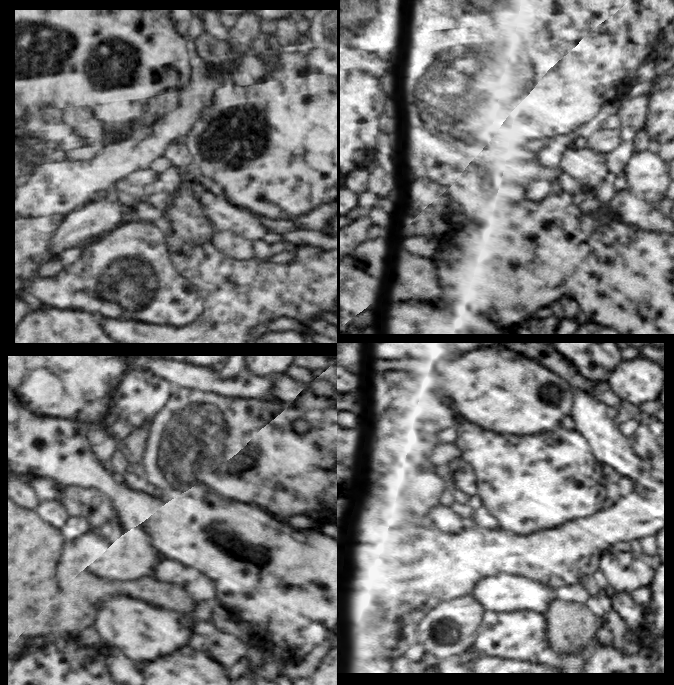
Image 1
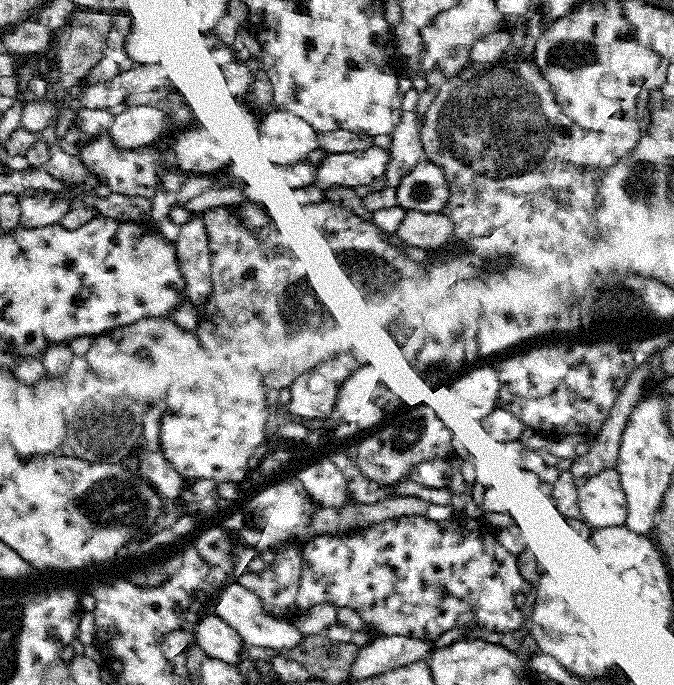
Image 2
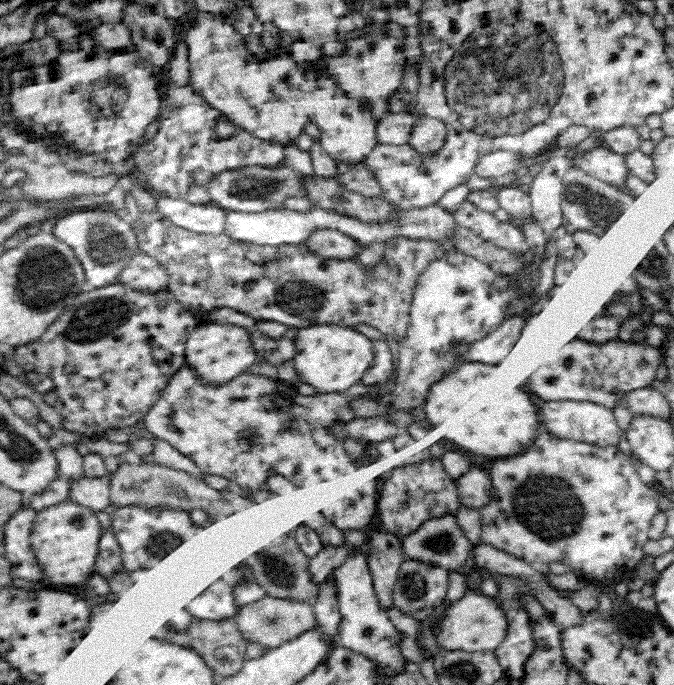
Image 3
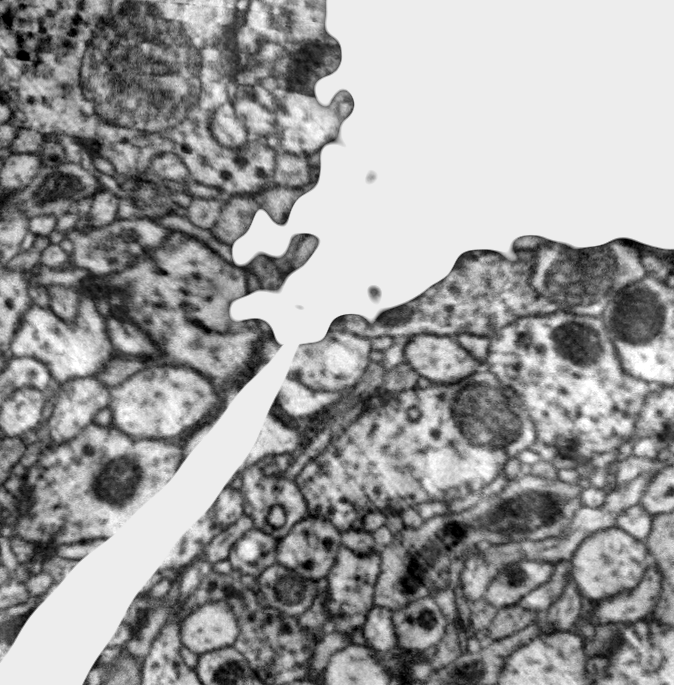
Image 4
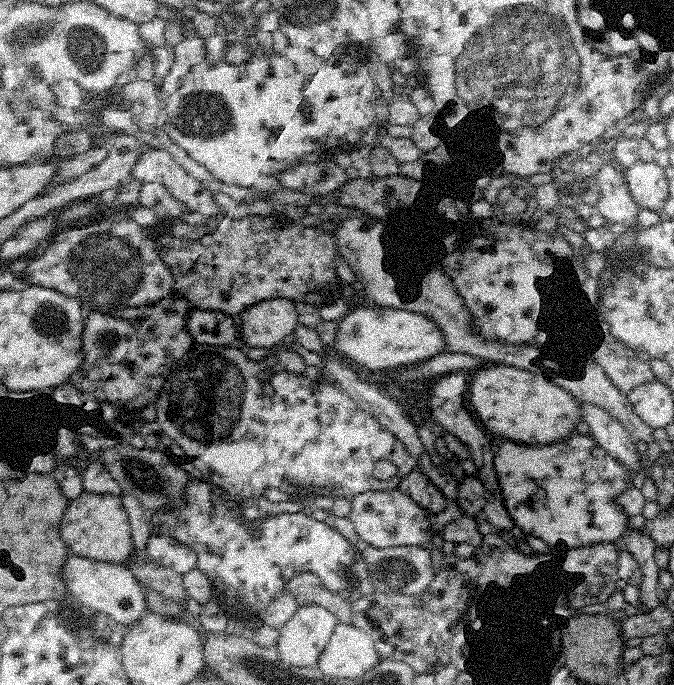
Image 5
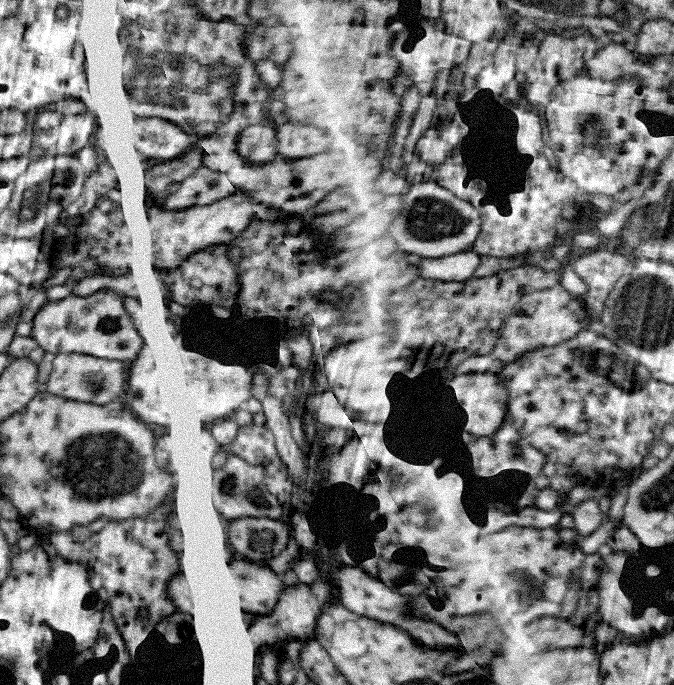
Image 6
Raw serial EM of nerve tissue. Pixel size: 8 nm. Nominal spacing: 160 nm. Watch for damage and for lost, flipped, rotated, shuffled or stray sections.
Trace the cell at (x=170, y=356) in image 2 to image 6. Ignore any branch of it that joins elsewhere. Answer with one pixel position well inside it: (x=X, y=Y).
(x=96, y=324)

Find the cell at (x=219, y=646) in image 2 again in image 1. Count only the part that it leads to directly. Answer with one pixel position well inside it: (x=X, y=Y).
(x=510, y=594)

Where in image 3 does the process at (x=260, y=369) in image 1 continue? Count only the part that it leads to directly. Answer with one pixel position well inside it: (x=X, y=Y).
(x=218, y=353)

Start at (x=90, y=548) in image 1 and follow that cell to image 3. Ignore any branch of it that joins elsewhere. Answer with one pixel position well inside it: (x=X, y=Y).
(x=67, y=538)

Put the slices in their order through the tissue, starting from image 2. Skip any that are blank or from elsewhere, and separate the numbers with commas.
2, 6, 3, 4, 5, 1

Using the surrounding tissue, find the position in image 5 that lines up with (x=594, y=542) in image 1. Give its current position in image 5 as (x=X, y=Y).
(x=617, y=560)

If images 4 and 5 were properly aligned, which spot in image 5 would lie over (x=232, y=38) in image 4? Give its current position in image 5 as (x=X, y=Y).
(x=420, y=46)

